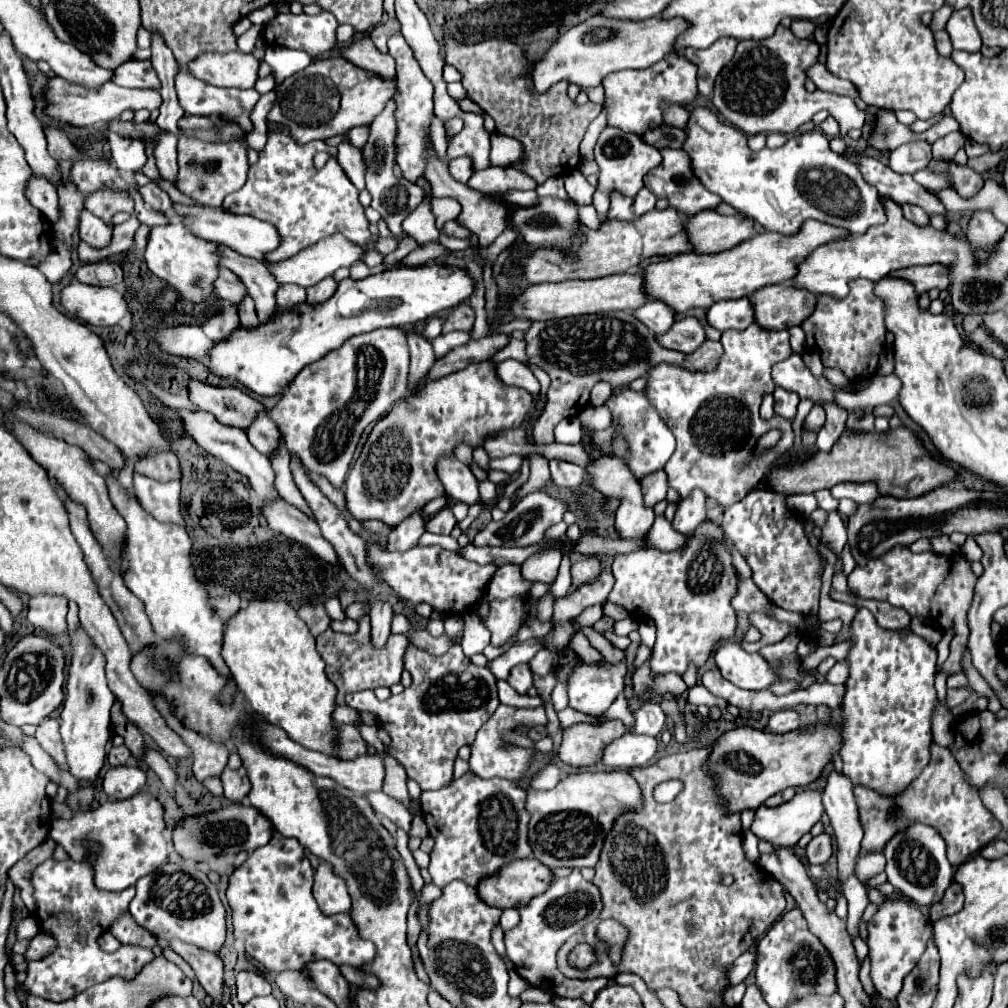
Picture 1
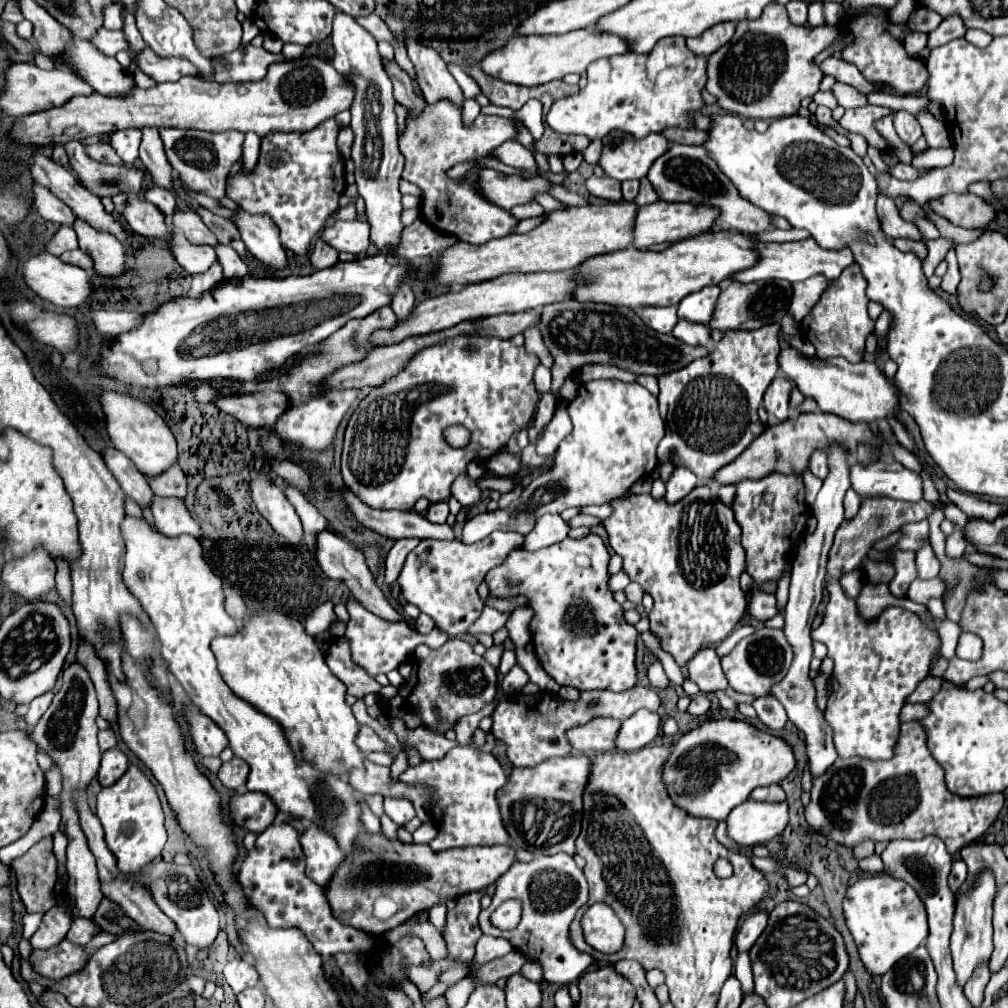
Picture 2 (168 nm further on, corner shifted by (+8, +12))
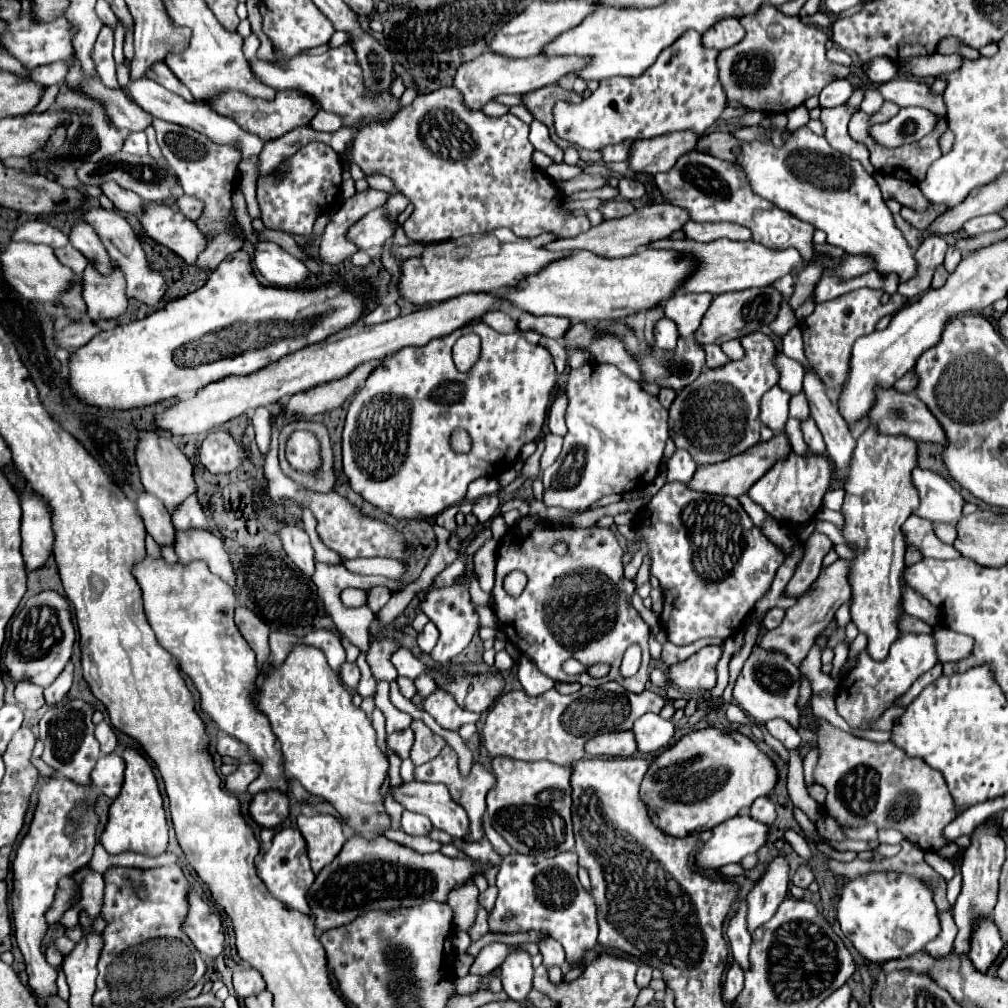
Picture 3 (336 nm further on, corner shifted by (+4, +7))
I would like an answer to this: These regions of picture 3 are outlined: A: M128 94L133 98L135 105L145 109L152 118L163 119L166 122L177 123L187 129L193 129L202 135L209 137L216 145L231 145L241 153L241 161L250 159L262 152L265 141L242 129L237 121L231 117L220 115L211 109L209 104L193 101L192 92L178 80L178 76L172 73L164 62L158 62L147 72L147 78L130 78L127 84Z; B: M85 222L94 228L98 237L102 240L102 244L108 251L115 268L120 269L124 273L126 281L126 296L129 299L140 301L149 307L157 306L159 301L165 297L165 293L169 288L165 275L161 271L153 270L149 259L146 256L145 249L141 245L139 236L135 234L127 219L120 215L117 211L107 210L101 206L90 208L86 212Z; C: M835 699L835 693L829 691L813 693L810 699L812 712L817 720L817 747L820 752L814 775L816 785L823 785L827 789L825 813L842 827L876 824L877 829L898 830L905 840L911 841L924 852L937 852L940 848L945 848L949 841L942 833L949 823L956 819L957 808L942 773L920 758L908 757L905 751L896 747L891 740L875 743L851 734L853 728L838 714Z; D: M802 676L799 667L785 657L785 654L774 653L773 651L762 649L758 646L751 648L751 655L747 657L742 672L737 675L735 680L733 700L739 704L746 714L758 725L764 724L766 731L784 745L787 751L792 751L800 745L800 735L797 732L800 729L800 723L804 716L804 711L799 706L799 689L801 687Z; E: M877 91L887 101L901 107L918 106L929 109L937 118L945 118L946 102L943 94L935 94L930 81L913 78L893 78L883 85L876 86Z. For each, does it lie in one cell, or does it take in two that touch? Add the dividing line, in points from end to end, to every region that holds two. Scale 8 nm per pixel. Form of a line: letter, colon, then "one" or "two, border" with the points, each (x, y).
A: two, border (147, 78), (156, 80), (171, 92), (192, 101)
B: one
C: two, border (816, 719), (821, 716), (850, 734)
D: two, border (764, 724), (772, 718), (782, 718), (796, 730)
E: one

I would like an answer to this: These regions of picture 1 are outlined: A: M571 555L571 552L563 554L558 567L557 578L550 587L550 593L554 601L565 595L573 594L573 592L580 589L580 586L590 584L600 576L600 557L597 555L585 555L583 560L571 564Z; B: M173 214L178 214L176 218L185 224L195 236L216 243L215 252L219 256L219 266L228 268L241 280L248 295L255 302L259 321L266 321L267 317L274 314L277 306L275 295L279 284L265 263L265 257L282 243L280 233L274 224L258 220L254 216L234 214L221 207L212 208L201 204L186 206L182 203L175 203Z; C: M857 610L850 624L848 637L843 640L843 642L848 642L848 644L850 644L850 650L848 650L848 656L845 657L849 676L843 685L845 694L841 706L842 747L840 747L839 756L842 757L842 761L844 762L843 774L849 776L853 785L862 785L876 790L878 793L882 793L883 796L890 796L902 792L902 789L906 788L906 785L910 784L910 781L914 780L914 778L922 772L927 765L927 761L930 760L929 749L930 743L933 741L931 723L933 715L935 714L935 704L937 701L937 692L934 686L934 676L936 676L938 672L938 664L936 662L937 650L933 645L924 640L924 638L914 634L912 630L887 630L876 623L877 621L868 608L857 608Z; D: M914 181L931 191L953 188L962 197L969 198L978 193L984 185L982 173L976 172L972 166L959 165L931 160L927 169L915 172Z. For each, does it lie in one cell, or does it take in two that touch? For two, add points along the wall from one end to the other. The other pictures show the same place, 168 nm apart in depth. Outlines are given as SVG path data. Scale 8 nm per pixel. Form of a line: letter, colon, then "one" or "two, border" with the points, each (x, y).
A: two, border (572, 564), (569, 567), (571, 582), (567, 588), (568, 594)
B: two, border (216, 244), (218, 242), (224, 243), (238, 253), (264, 261)
C: one
D: two, border (928, 167), (935, 171), (945, 172), (950, 178), (952, 187)

